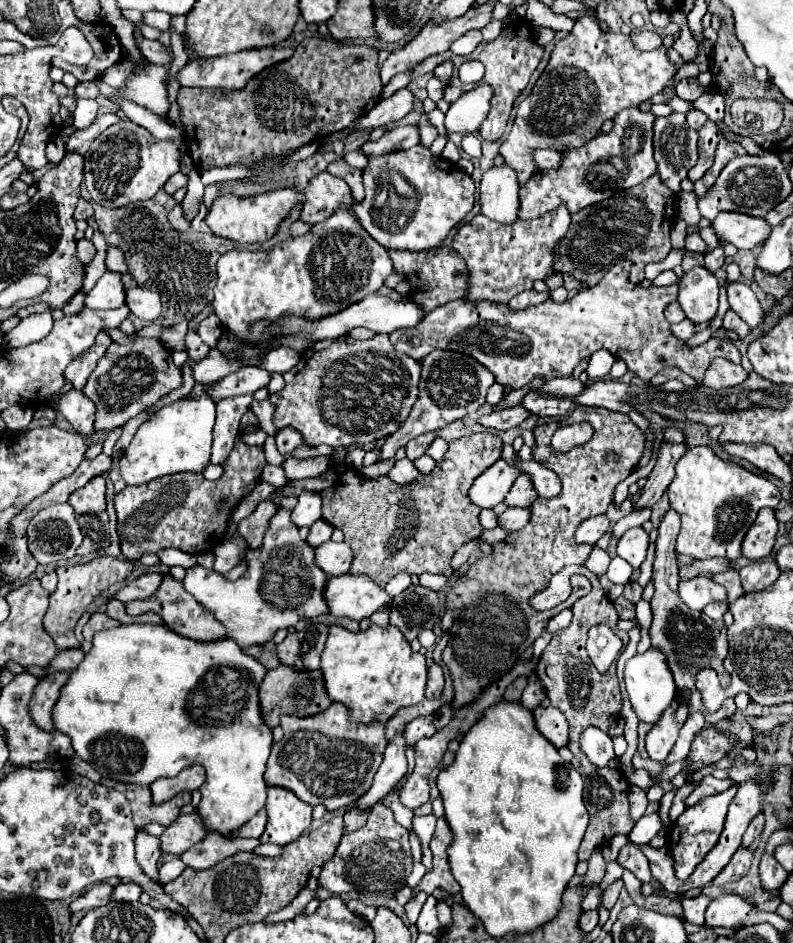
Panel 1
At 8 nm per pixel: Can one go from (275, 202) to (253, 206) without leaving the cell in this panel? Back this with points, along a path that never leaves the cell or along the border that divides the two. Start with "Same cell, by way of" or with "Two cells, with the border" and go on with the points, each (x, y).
Same cell, by way of (264, 203)

